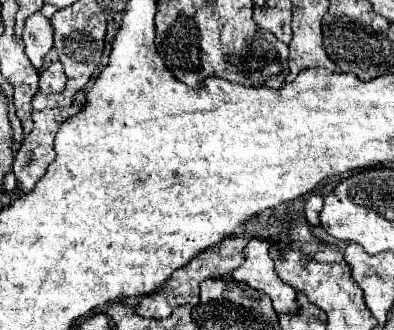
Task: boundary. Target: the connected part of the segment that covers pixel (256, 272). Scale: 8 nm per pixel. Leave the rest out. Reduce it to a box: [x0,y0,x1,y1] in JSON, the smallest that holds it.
[231,239,297,313]

